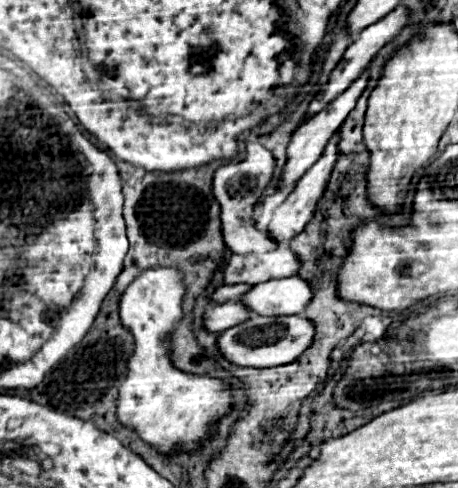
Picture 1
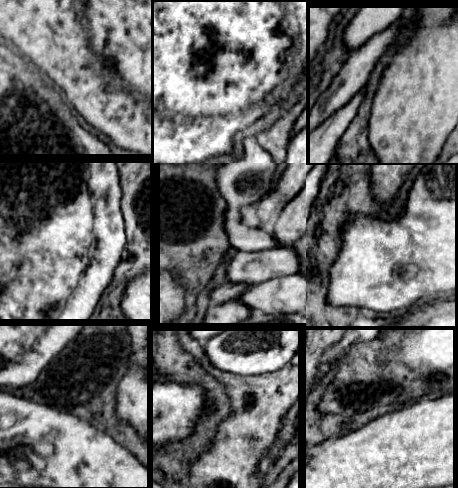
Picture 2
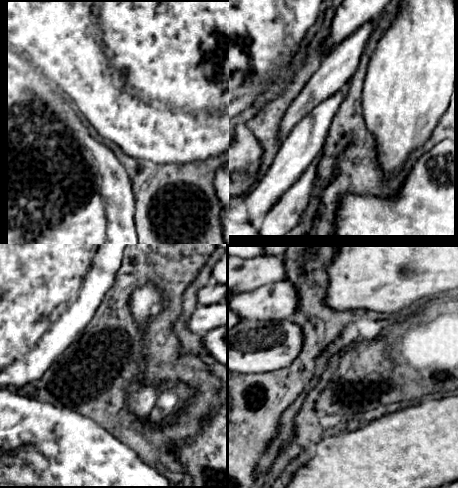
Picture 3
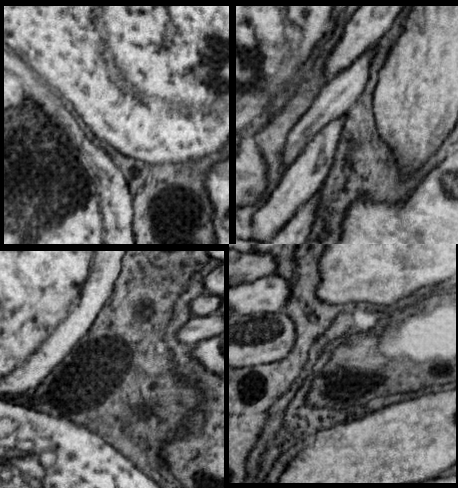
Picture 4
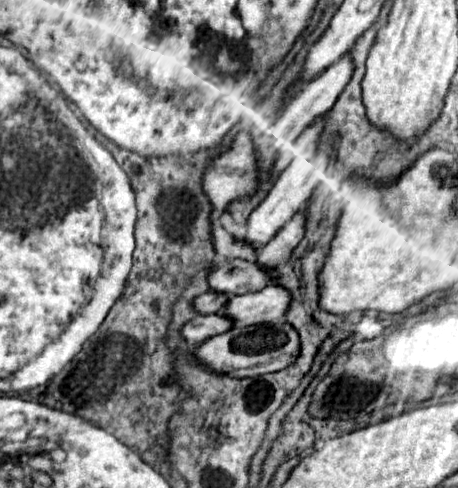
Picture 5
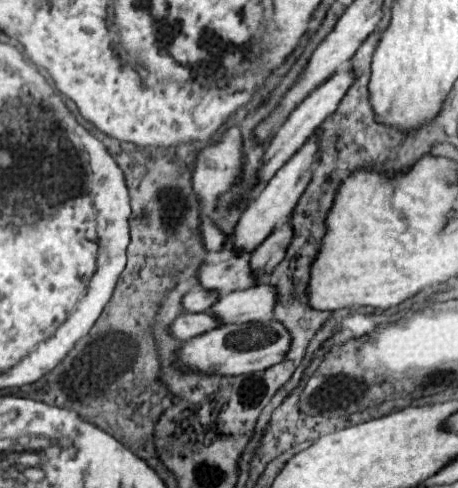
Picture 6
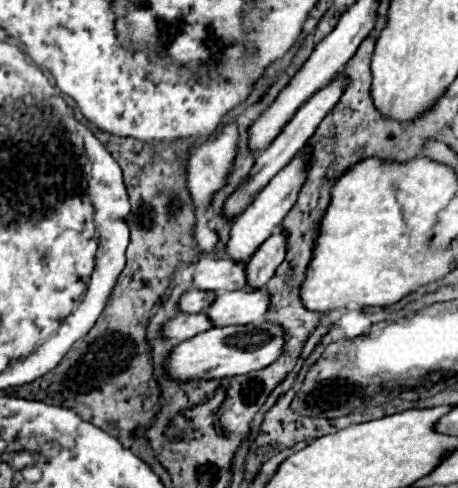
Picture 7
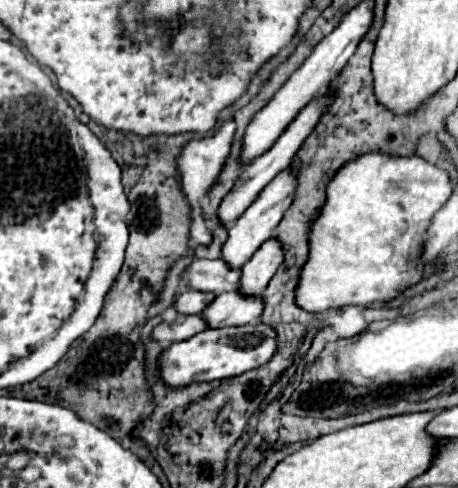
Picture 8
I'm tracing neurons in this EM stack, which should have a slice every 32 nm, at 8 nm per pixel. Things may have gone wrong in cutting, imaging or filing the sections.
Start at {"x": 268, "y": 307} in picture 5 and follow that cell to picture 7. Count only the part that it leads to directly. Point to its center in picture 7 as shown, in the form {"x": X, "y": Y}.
{"x": 247, "y": 307}

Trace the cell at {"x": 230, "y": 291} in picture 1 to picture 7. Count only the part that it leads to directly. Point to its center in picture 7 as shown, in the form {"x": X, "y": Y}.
{"x": 193, "y": 302}

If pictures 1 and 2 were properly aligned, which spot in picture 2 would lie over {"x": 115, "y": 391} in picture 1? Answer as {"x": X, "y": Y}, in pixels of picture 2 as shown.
{"x": 108, "y": 389}

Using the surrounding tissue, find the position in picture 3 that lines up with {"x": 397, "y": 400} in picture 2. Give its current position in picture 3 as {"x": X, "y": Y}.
{"x": 402, "y": 399}

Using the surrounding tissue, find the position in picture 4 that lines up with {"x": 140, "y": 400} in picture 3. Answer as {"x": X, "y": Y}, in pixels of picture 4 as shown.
{"x": 137, "y": 410}

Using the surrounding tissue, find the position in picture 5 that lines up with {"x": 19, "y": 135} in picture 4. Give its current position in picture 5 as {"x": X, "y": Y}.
{"x": 20, "y": 133}

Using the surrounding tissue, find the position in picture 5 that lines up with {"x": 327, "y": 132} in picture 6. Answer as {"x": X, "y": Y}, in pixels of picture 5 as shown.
{"x": 322, "y": 129}

